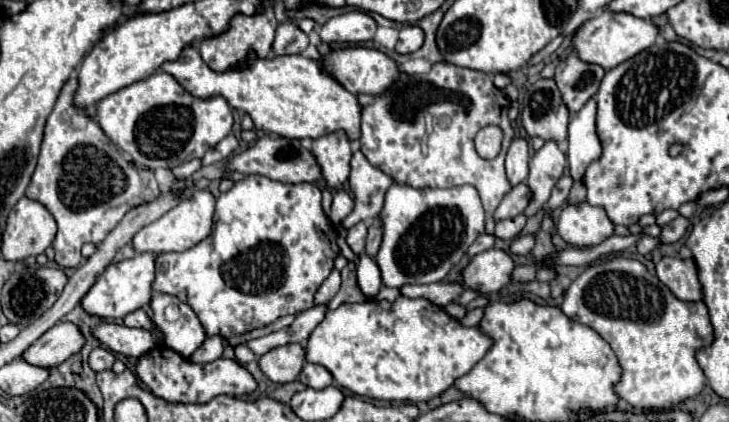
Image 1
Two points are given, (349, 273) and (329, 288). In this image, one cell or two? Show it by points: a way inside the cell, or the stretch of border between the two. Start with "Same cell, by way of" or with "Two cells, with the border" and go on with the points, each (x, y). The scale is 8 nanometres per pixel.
Two cells, with the border (327, 305), (334, 298), (334, 295), (336, 295), (336, 293), (338, 293), (338, 291), (340, 290), (340, 272)

